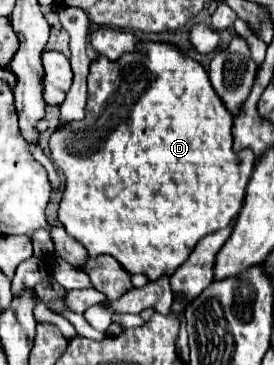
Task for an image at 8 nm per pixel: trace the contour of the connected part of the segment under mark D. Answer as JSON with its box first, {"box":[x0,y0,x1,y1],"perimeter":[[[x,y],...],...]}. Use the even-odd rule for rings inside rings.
{"box":[50,43,256,281],"perimeter":[[[142,43],[142,49],[146,49],[146,57],[132,53],[132,55],[124,55],[124,59],[120,59],[120,63],[112,63],[104,57],[100,57],[98,61],[92,63],[90,75],[88,75],[86,119],[80,123],[68,123],[68,127],[56,129],[56,133],[50,137],[50,151],[52,151],[54,163],[60,167],[60,171],[66,177],[66,187],[62,191],[62,201],[60,201],[60,211],[58,211],[58,219],[64,225],[64,229],[86,247],[86,251],[92,259],[98,257],[98,253],[108,253],[130,275],[142,273],[148,277],[148,281],[156,281],[162,275],[170,277],[188,259],[188,255],[192,253],[192,249],[196,247],[196,243],[202,237],[210,235],[212,231],[220,231],[234,221],[234,217],[242,209],[246,183],[252,175],[252,165],[254,165],[256,157],[254,157],[252,149],[234,153],[232,135],[230,135],[234,117],[228,115],[226,105],[216,95],[214,87],[210,85],[208,73],[204,71],[204,67],[200,63],[188,59],[180,49],[176,49],[174,45],[168,45],[168,43]]]}

